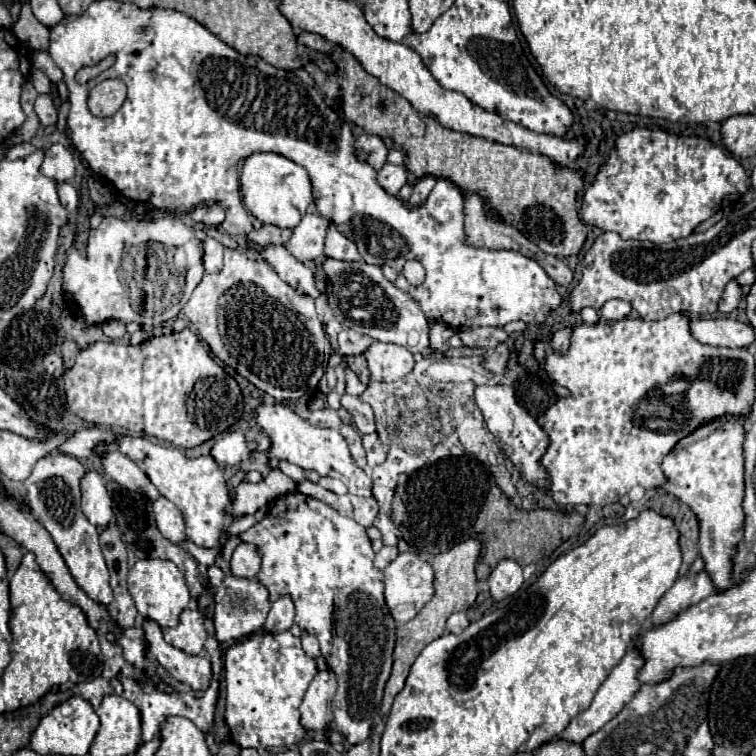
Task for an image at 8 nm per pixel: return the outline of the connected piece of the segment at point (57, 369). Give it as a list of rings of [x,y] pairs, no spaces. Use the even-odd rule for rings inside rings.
[[[47,354],[43,358],[43,366],[49,374],[53,376],[63,376],[63,362],[61,362],[61,356],[59,354]]]

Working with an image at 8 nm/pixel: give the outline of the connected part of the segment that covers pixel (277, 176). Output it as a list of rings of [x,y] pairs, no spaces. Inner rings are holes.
[[[257,152],[245,158],[241,170],[241,196],[259,222],[275,224],[279,228],[295,228],[305,216],[307,206],[313,202],[307,170],[275,152]]]

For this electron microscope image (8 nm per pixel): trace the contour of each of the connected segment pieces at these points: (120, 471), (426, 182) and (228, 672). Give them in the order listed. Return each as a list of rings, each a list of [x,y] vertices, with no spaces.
[[[107,450],[101,454],[101,464],[103,470],[121,486],[145,494],[149,498],[159,498],[161,494],[157,492],[157,488],[151,484],[151,480],[147,478],[147,474],[129,458],[125,456],[121,450]]]
[[[423,176],[417,184],[413,184],[413,194],[409,198],[409,204],[421,204],[429,196],[431,188],[435,186],[435,182],[437,180],[433,176]]]
[[[289,630],[285,632],[255,632],[237,640],[223,656],[226,684],[225,720],[231,730],[231,740],[241,748],[283,748],[303,742],[305,728],[301,724],[299,706],[307,686],[317,674],[317,664],[301,648],[301,640]]]

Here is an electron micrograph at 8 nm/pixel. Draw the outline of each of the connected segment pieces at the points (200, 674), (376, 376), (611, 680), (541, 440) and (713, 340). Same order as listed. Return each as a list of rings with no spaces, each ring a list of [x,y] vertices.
[[[143,618],[141,624],[147,640],[147,650],[153,654],[155,662],[167,670],[171,678],[191,686],[193,690],[203,690],[211,680],[211,662],[203,656],[191,656],[163,640],[161,626],[155,620]]]
[[[373,342],[365,352],[369,372],[373,380],[379,382],[395,382],[409,374],[415,364],[415,356],[397,344]]]
[[[629,650],[629,652],[623,656],[623,660],[611,670],[611,674],[607,676],[607,680],[601,684],[601,688],[597,690],[597,694],[595,694],[591,706],[589,706],[587,710],[579,712],[579,714],[569,722],[569,726],[567,726],[567,728],[563,730],[563,734],[561,734],[561,740],[573,742],[573,744],[581,744],[587,736],[591,736],[593,732],[597,732],[599,728],[603,728],[603,726],[623,708],[623,704],[627,704],[627,700],[631,700],[631,696],[639,690],[641,684],[639,684],[639,680],[637,680],[637,672],[639,672],[641,666],[643,666],[643,658],[639,656],[639,652],[637,652],[637,650]]]
[[[479,384],[475,386],[475,402],[479,406],[479,410],[483,412],[483,418],[487,422],[489,432],[505,446],[501,446],[501,450],[509,456],[509,460],[517,466],[517,470],[523,474],[523,478],[527,478],[529,482],[537,484],[537,486],[547,486],[547,474],[539,464],[539,458],[543,456],[543,452],[547,450],[547,434],[543,432],[543,428],[517,404],[515,400],[515,390],[513,386],[507,384]]]
[[[731,318],[691,320],[691,332],[701,344],[709,344],[709,346],[747,348],[755,340],[753,328],[749,324]]]

